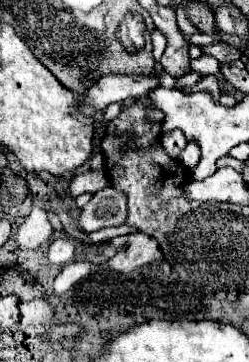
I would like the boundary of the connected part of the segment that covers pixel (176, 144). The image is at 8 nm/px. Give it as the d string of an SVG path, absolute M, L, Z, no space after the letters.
M167 131L161 135L161 145L173 159L177 159L179 151L183 151L183 147L187 145L187 139L183 131Z

